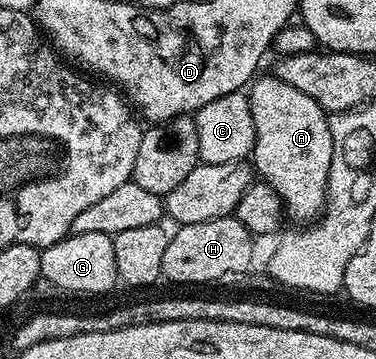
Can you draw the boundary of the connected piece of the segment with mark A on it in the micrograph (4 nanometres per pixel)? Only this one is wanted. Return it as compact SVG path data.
M274 74L262 76L249 85L255 127L255 149L250 159L254 171L277 190L288 217L309 222L316 219L326 205L329 164L333 158L329 116L309 94L301 94L297 86L289 86L289 82Z

